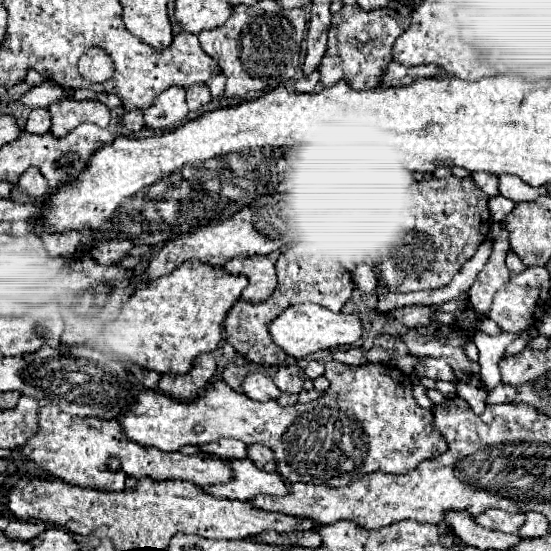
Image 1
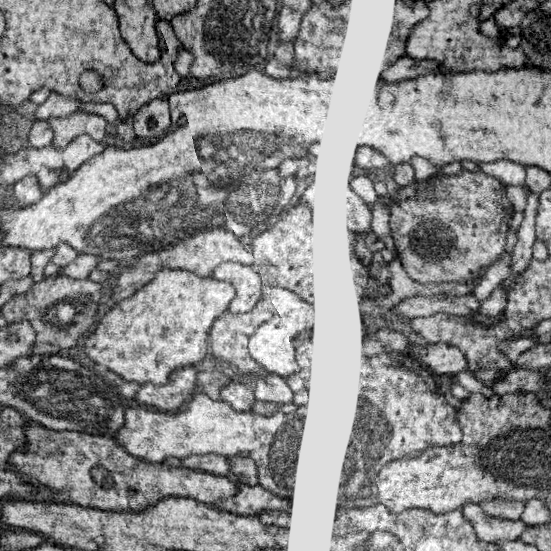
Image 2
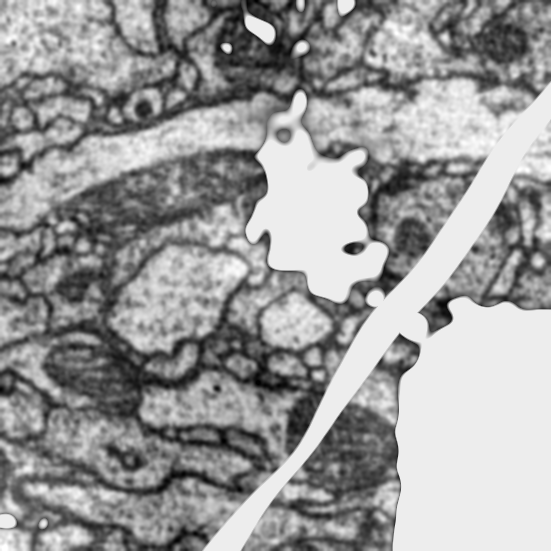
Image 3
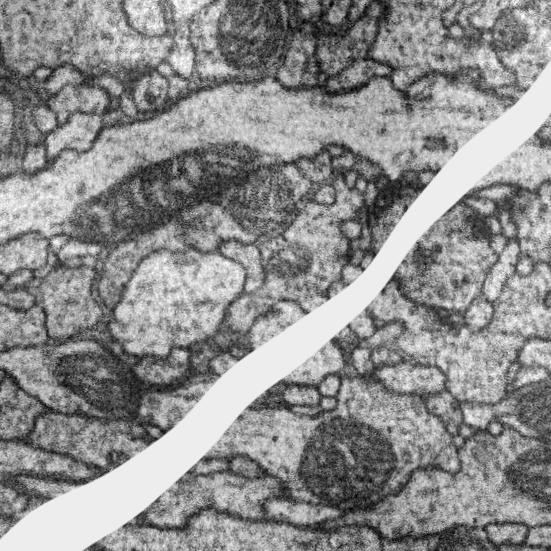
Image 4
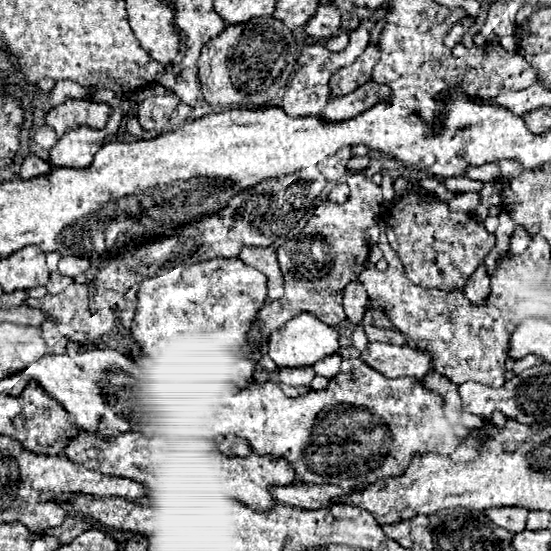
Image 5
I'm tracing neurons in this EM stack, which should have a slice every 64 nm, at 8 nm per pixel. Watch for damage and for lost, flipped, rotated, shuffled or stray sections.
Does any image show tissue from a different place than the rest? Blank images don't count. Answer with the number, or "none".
none

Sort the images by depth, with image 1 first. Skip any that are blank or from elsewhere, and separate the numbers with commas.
1, 2, 3, 4, 5

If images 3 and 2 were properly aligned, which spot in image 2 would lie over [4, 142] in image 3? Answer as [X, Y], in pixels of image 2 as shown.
[26, 160]

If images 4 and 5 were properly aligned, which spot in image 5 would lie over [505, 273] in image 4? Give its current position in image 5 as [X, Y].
[502, 254]

